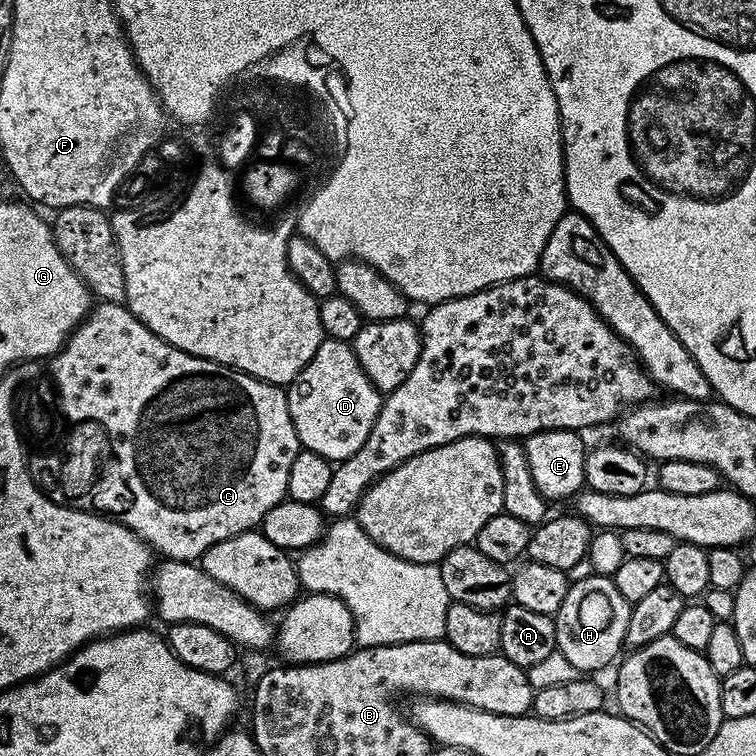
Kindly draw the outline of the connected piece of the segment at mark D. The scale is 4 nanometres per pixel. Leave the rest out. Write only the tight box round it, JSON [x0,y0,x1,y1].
[286,338,382,462]

